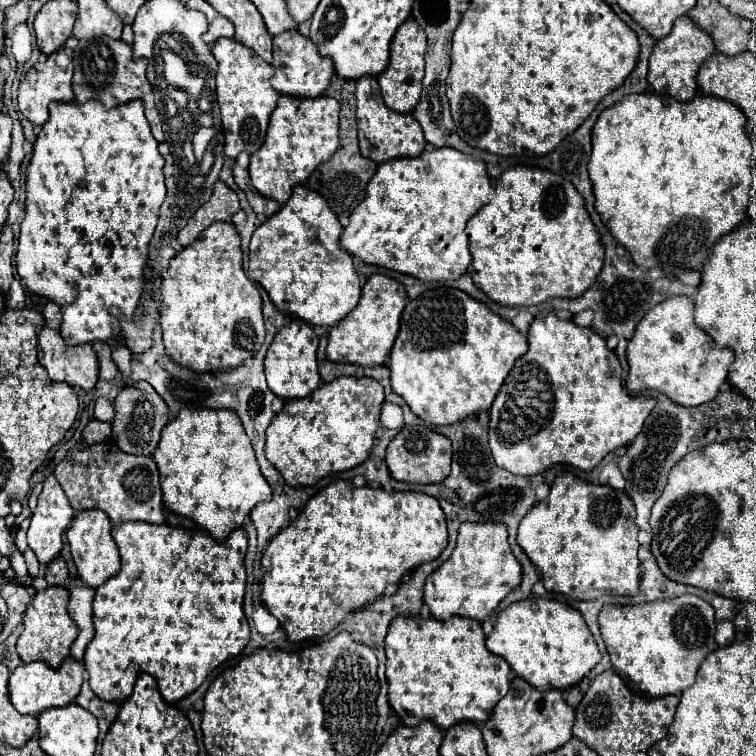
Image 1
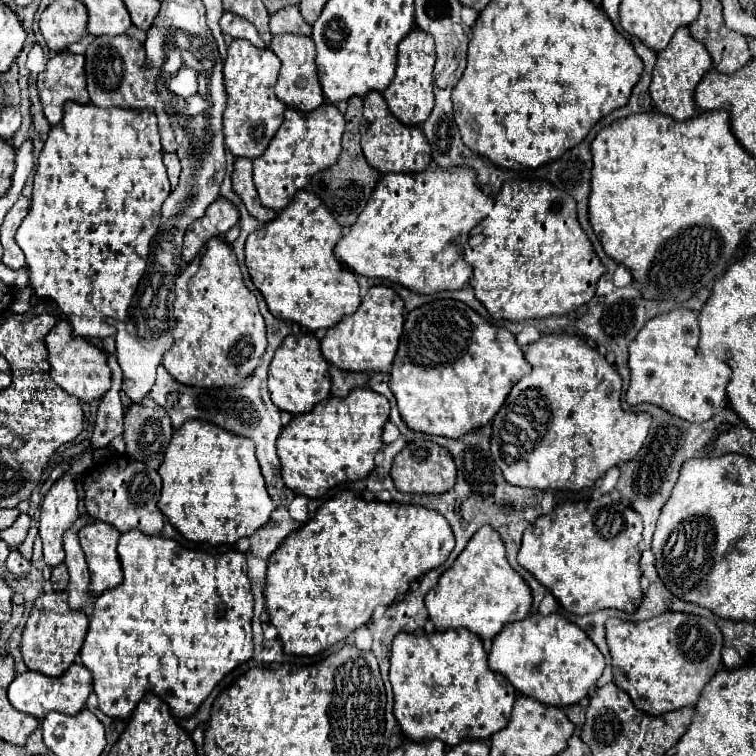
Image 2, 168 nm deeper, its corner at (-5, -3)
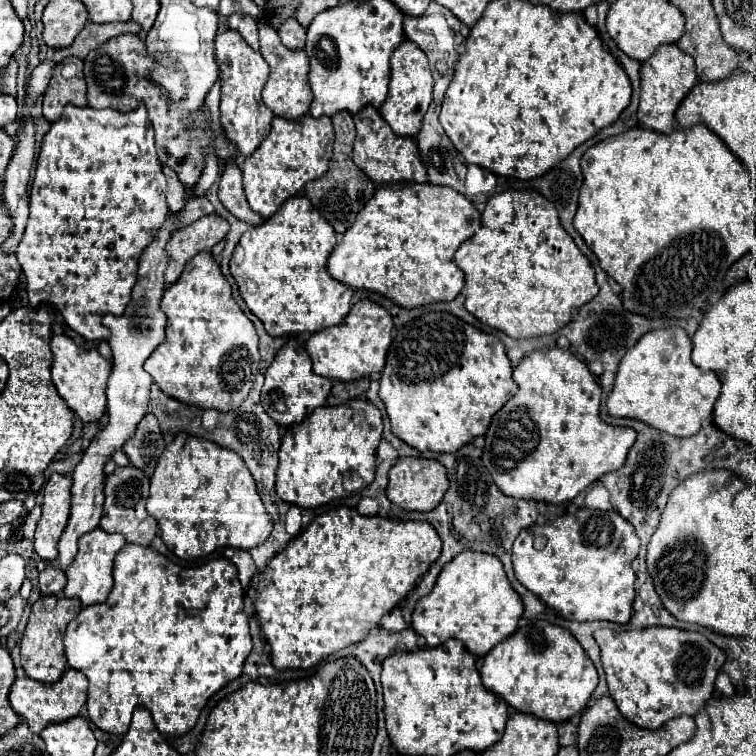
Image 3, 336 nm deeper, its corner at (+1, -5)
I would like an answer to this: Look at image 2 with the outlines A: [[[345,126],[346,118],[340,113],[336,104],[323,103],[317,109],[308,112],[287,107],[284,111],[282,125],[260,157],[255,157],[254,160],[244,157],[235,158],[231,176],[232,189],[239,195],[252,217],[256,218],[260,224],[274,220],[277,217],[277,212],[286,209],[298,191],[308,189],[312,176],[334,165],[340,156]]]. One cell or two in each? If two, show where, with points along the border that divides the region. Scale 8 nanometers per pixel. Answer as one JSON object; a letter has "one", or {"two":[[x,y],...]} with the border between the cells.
{"A":{"two":[[253,160],[252,182],[255,187],[256,196],[261,204],[268,206],[276,212]]}}

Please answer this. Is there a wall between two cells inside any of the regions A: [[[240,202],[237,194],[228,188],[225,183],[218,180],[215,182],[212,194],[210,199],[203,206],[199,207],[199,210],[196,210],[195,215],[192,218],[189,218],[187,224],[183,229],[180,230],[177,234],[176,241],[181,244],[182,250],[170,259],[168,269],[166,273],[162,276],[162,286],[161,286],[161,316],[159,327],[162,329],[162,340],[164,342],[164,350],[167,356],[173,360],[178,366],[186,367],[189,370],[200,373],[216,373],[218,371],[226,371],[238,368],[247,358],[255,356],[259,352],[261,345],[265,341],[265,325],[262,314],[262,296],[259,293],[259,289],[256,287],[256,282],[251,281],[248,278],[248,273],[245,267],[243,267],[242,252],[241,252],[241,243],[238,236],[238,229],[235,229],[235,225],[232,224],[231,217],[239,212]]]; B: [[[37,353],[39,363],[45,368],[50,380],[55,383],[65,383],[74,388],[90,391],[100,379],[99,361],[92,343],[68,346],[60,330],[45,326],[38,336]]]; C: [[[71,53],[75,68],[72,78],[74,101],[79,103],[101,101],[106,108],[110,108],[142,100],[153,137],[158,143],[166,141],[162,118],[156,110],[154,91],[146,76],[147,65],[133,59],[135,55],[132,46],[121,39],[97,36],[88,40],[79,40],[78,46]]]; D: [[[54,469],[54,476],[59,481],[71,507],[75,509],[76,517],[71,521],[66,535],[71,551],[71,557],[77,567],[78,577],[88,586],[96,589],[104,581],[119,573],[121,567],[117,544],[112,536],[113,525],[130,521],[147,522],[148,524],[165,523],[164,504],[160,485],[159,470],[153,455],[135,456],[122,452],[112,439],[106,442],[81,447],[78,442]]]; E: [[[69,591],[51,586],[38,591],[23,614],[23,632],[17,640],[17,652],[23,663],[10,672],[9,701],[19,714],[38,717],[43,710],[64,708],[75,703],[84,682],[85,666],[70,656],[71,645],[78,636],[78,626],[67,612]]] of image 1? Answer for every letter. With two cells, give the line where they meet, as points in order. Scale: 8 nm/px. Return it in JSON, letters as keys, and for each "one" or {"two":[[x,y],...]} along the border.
{"A":{"two":[[229,222],[219,220],[211,223],[190,244],[182,248]]},"B":"one","C":"one","D":{"two":[[77,512],[80,509],[100,509],[112,525]]},"E":{"two":[[69,654],[56,668],[40,660],[23,663]]}}

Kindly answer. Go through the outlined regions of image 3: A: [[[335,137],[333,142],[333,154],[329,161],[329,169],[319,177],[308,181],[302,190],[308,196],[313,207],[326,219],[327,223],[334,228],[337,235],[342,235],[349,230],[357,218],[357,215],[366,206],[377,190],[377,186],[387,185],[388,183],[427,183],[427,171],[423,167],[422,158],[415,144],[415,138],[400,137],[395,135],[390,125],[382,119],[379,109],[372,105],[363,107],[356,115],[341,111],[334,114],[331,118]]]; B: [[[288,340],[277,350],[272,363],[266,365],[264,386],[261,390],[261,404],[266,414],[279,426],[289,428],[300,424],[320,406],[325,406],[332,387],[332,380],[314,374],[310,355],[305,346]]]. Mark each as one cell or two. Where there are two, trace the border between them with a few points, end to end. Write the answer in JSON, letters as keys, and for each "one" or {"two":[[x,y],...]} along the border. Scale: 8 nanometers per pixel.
{"A":{"two":[[353,116],[355,134],[352,142],[351,160],[376,186]]},"B":"one"}

